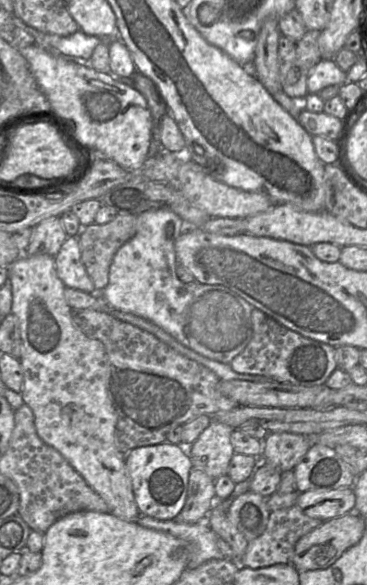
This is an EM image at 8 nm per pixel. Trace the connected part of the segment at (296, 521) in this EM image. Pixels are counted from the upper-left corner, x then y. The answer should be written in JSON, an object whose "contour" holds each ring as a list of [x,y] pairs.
{"contour":[[[297,506],[271,511],[265,531],[259,537],[248,542],[239,564],[241,567],[250,569],[272,565],[291,565],[298,540],[322,523],[319,519],[306,516]]]}

